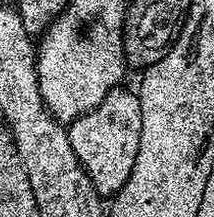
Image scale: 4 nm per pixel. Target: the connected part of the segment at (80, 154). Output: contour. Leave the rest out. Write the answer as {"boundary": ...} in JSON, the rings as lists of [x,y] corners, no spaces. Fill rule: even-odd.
{"boundary":[[[125,86],[112,89],[96,109],[84,113],[80,117],[73,119],[68,124],[68,141],[72,145],[72,151],[80,161],[80,165],[88,173],[96,193],[103,197],[113,197],[118,190],[132,177],[132,165],[136,165],[136,153],[140,149],[140,129],[142,128],[142,118],[140,117],[140,101],[133,90],[126,91]]]}

